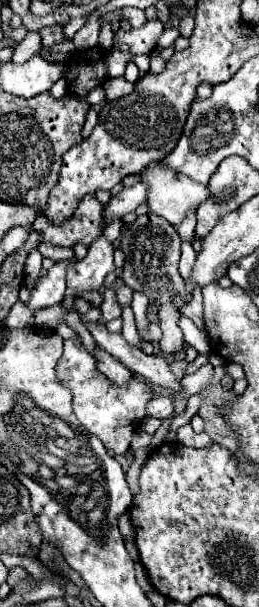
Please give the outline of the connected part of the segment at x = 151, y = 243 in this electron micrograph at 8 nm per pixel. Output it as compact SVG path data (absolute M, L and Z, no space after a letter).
M147 212L139 216L133 224L129 224L119 236L119 248L125 252L125 264L121 278L135 292L143 292L149 300L157 304L165 304L173 300L175 294L185 294L185 280L177 270L177 262L181 256L181 238L175 228L161 216Z

